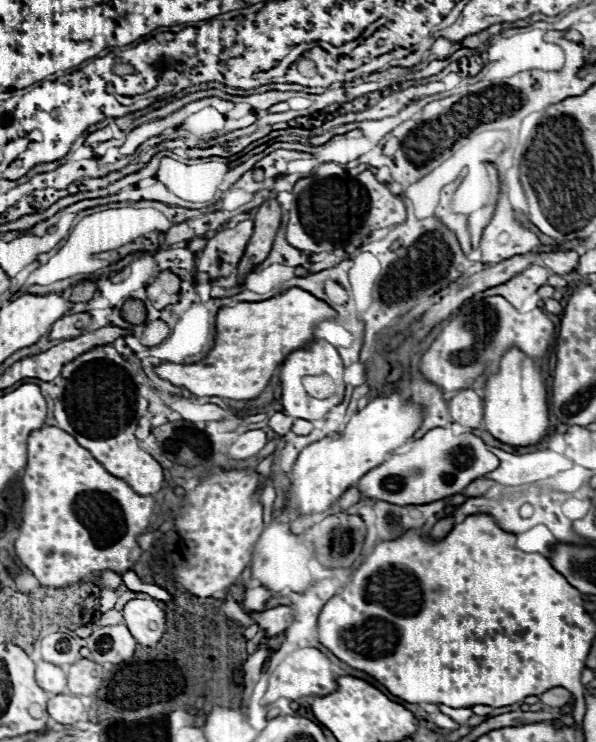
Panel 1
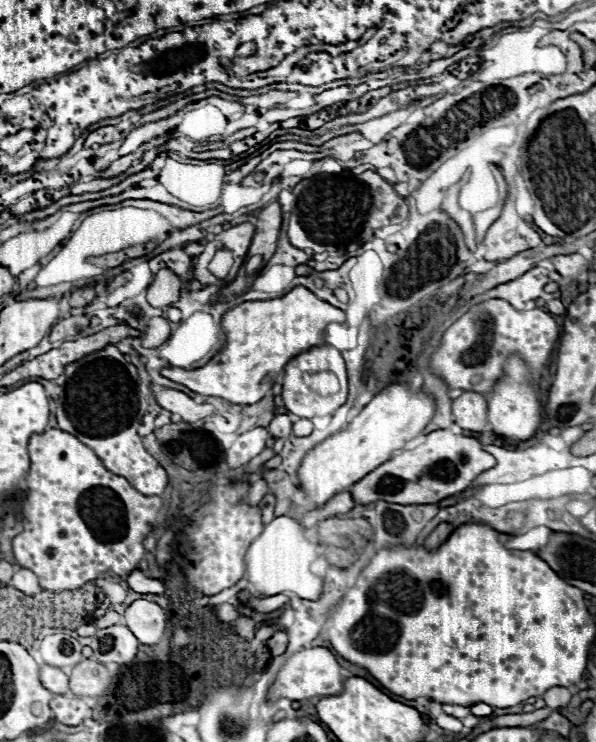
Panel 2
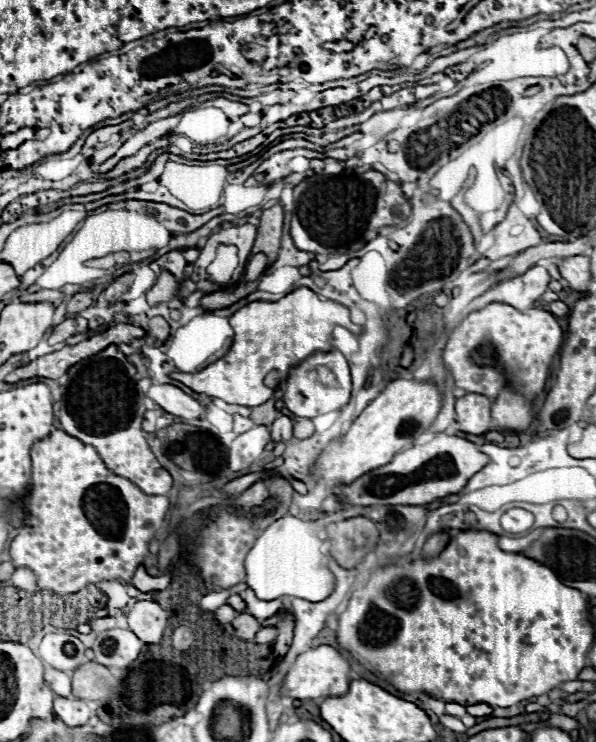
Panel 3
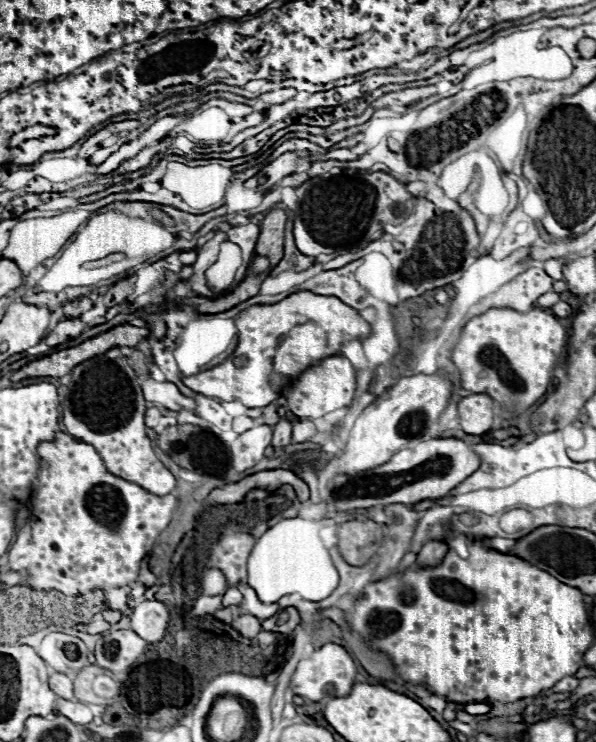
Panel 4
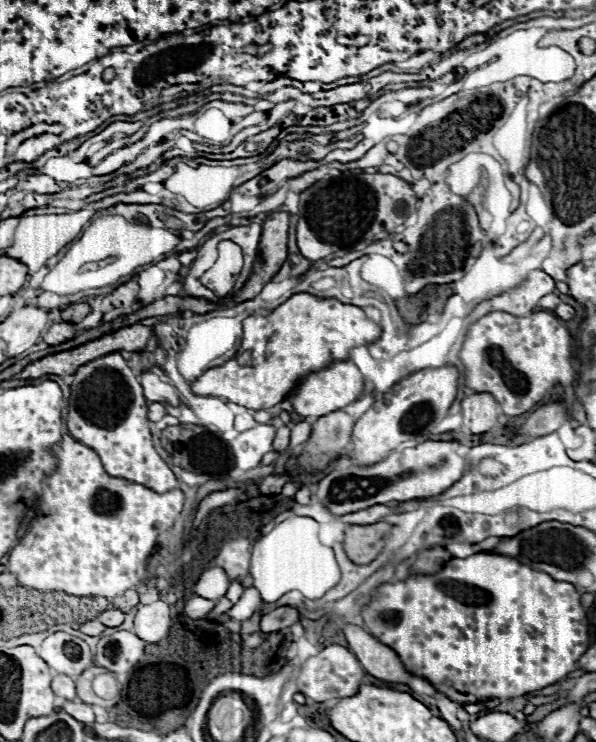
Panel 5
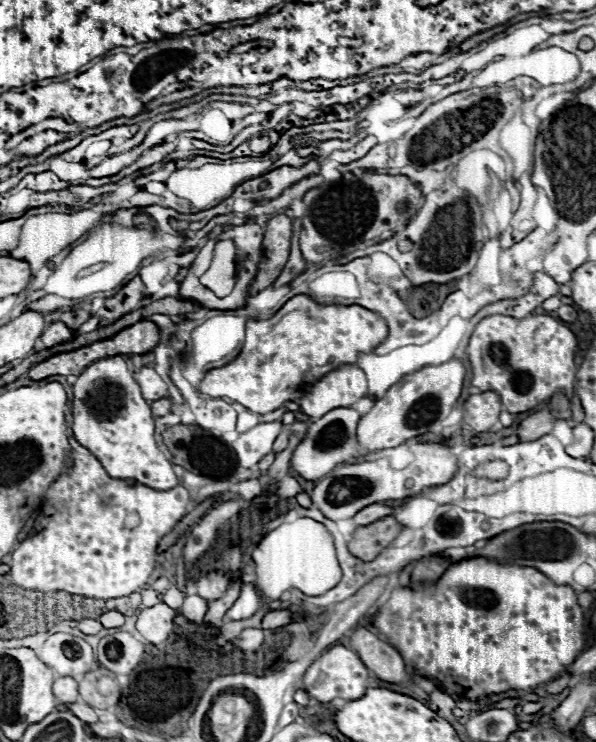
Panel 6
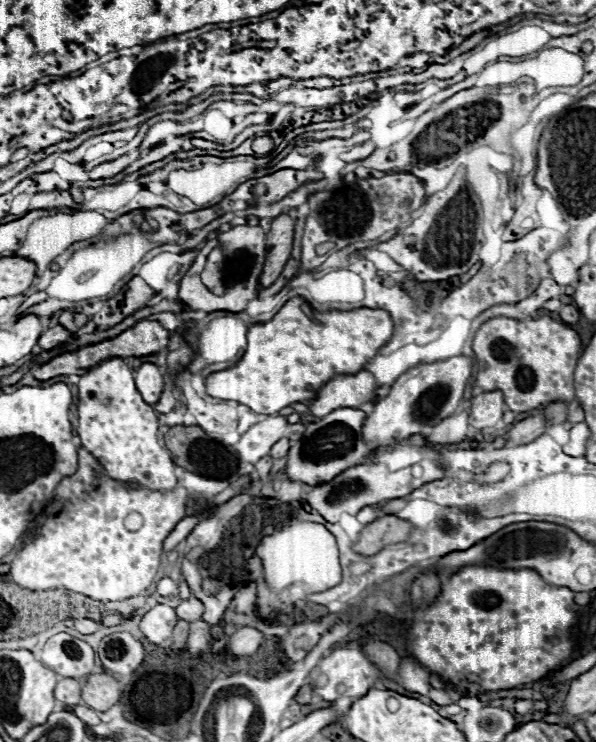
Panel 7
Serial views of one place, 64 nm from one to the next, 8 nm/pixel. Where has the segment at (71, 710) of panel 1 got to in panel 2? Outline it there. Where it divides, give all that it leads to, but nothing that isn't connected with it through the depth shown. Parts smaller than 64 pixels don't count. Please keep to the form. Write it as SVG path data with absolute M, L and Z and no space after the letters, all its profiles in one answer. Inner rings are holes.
M54 696L50 700L50 710L54 718L66 726L78 726L88 716L90 708L78 696Z

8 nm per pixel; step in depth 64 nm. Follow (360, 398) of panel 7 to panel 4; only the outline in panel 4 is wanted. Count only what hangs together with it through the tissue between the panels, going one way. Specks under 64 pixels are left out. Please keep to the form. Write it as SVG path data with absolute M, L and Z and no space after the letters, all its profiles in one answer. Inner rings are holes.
M328 356L328 360L320 360L320 364L312 364L306 368L288 388L286 400L288 408L298 418L320 418L332 410L344 408L352 402L356 390L356 376L352 364L344 356Z

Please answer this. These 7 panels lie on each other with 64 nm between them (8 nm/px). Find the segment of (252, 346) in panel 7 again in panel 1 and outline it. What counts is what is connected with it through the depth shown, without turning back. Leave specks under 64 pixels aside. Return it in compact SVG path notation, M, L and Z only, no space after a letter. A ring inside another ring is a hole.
M288 288L262 302L238 302L236 306L224 306L216 316L216 344L204 360L196 364L172 364L162 362L154 366L154 372L186 388L194 396L220 396L232 400L256 398L282 364L282 360L296 348L302 348L314 340L314 328L318 322L334 318L336 312L322 300L314 298L302 288Z

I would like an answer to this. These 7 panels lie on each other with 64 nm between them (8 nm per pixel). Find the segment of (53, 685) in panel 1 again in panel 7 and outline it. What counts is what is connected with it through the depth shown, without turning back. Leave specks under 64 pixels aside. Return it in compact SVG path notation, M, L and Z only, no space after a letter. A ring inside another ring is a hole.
M60 678L54 690L54 696L58 702L66 706L76 706L80 704L80 684L72 678Z

